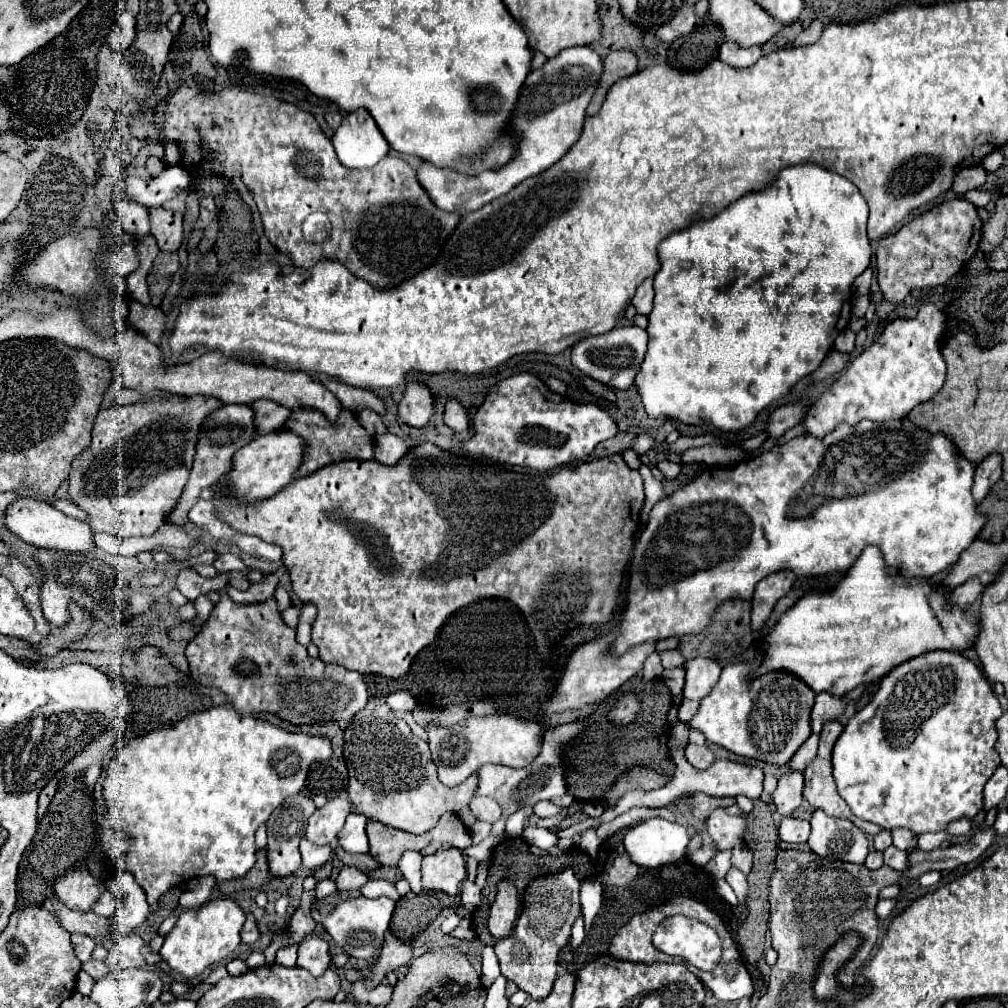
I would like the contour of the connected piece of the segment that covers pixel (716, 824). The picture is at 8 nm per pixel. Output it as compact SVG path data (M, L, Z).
M726 809L714 811L708 819L708 833L718 851L734 849L742 845L746 833L746 815L732 817L726 813Z

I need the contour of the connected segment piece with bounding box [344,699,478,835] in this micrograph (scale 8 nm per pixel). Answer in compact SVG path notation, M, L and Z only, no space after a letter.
M372 699L344 731L344 757L350 771L348 795L354 811L382 825L422 835L430 831L444 813L466 809L476 793L478 775L470 775L464 783L446 787L436 773L436 765L428 755L428 743L418 739L410 725L394 715L384 701Z

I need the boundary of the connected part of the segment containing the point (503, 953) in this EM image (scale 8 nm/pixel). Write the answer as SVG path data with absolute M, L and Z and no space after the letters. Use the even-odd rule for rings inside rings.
M572 869L534 879L524 891L522 911L512 933L494 945L502 975L514 981L518 989L526 991L532 999L544 999L552 991L552 983L556 979L558 951L566 945L570 929L580 911L578 891L580 881Z

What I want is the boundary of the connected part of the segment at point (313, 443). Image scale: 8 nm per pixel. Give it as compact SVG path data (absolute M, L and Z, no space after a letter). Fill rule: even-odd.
M294 411L292 417L286 423L286 429L300 435L308 443L304 463L302 463L296 477L306 477L306 475L314 473L316 469L320 469L324 465L330 465L334 461L344 461L344 459L370 461L370 459L374 459L374 453L372 453L374 439L364 431L364 427L358 423L356 415L350 413L350 411L344 411L336 423L330 423L318 411Z

